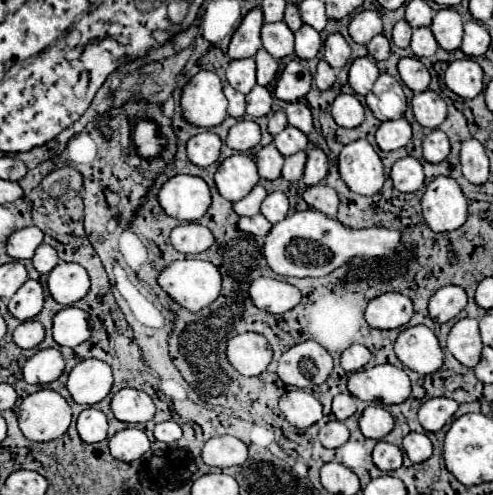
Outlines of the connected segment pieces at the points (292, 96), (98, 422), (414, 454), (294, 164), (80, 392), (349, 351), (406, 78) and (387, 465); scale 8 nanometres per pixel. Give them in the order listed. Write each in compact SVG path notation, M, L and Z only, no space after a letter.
M292 60L288 62L288 66L282 70L278 82L276 82L276 98L284 100L284 102L298 102L300 98L304 98L310 90L312 84L312 76L310 70L302 66L302 62Z
M96 408L82 410L78 416L78 422L76 422L76 428L78 428L80 438L90 444L106 440L106 434L108 434L106 416L104 416L104 412L100 412Z
M410 432L408 436L404 436L404 442L402 442L402 448L404 452L408 454L408 458L412 462L424 462L432 456L432 442L428 440L426 434L418 434L418 432Z
M296 152L286 158L284 168L282 168L282 178L290 182L298 182L304 174L304 164L306 164L306 152Z
M82 360L68 374L68 392L74 402L92 406L104 400L112 388L112 370L102 360Z
M354 344L354 346L346 348L342 352L342 360L340 360L340 364L342 364L342 368L346 372L358 372L368 362L370 362L370 350L366 346L362 346L362 344Z
M400 58L398 62L398 72L402 82L412 90L412 92L424 92L428 90L430 84L430 74L424 68L424 64L418 58Z
M380 440L374 446L372 458L374 458L374 464L382 472L394 472L394 470L398 470L402 466L402 452L400 452L400 448L396 444L390 444L390 442L384 442L384 440Z

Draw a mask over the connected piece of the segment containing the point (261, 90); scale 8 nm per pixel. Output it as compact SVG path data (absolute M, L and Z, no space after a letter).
M254 86L250 94L246 94L246 114L266 116L270 112L272 112L272 94L264 86Z

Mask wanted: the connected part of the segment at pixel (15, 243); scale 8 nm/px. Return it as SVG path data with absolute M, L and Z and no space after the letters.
M28 226L28 228L22 228L18 232L14 232L10 238L8 238L8 254L14 258L14 260L24 260L24 258L32 258L36 248L44 242L44 234L40 228L36 226Z

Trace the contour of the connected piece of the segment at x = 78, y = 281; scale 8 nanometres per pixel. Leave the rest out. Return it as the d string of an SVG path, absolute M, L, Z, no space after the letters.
M60 262L48 274L48 290L52 298L64 306L72 306L88 294L90 280L86 270L74 262Z

